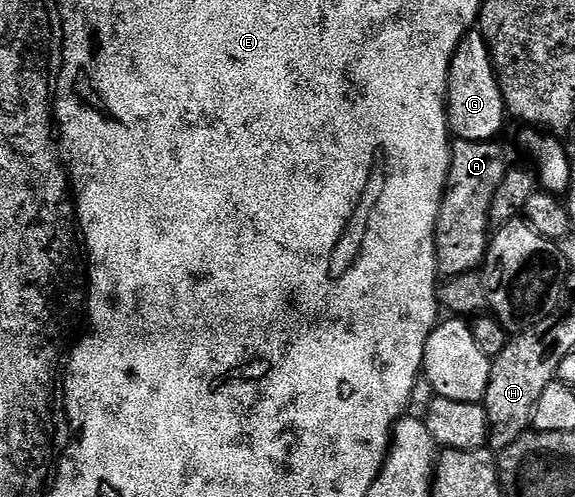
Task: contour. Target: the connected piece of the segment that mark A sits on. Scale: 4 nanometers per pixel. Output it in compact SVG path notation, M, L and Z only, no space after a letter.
M452 141L447 189L435 225L435 268L444 279L478 271L487 257L493 192L497 192L497 184L509 169L507 154L499 145L498 141Z

